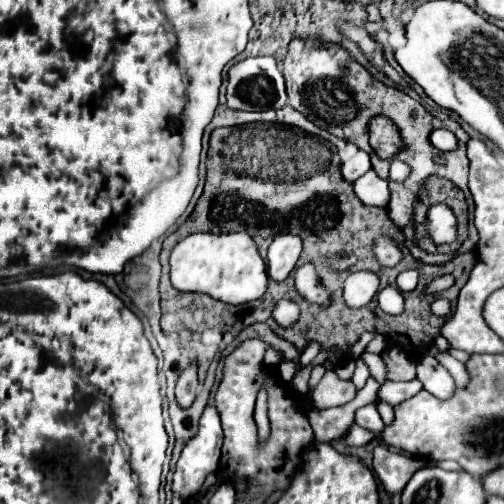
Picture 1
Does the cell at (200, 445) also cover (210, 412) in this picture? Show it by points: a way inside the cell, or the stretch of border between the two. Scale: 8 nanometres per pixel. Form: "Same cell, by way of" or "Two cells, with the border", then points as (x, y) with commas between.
Same cell, by way of (207, 446)

